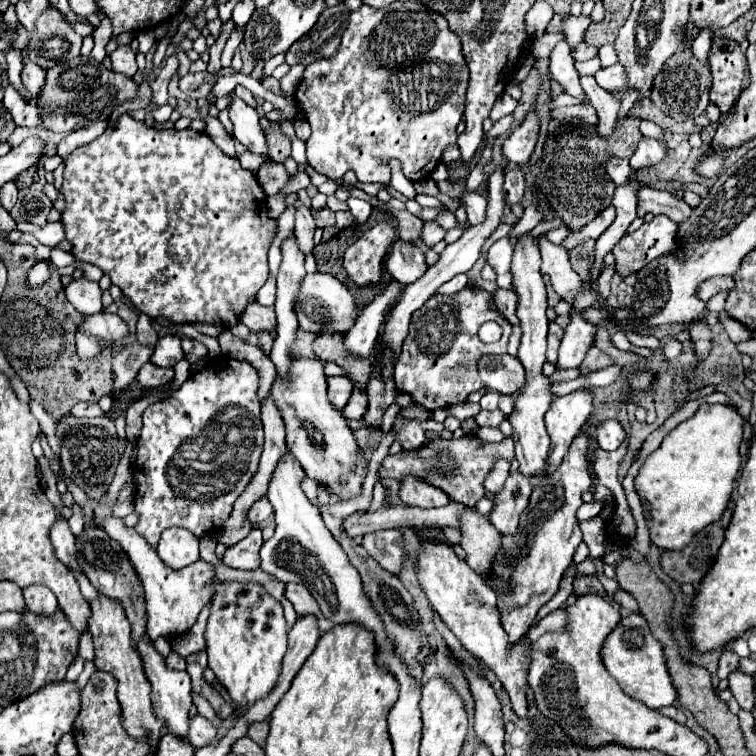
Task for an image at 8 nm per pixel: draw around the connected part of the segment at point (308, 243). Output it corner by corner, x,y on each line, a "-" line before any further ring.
300,200
294,206
296,206
296,228
294,228
294,236
296,236
296,242
300,244
302,254
310,254
314,250
316,222
312,218
312,212

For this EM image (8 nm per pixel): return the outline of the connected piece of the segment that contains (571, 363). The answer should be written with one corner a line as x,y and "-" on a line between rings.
574,308
570,312
570,318
572,318
572,324
564,330
564,338
560,344
560,354
558,354
558,362
556,362
558,370
578,368
582,364
588,348
592,346
594,334
596,334
594,324
582,320

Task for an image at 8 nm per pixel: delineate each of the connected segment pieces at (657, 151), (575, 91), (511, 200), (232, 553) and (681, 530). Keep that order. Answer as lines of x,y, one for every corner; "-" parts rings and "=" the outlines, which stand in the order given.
642,138
642,142
638,144
634,156
630,158
630,166
632,166
632,170
638,172
638,170
642,170
646,166
654,166
654,164
662,162
664,156
666,156
666,150
658,140
=
560,42
550,54
550,74
562,86
562,90
570,96
582,98
584,106
590,106
588,96
580,86
580,74
574,68
574,60
570,56
570,48
566,42
=
510,166
504,174
504,196
506,196
506,204
508,206
516,206
522,202
524,196
524,174
520,168
=
252,528
252,532
240,540
238,544
230,546
220,560
228,568
238,568
238,570
256,570
260,566
260,556
258,550
262,546
262,530
=
702,404
692,418
678,424
640,468
634,486
652,504
650,538
658,548
680,550
696,532
716,522
726,510
740,470
738,446
746,420
734,404

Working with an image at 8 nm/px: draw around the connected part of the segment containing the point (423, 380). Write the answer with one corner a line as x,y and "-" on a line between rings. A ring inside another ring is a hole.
464,288
452,296
440,296
440,302
432,296
424,308
414,312
416,318
422,320
422,338
418,338
416,330
410,330
402,344
400,360
394,370
396,388
400,392
412,394
416,404
422,404
432,412
436,408
460,404
470,392
482,388
476,372
476,360
482,354
504,354
508,336
512,334
512,324
490,310
490,296
490,292
480,288
-
488,320
502,326
502,338
496,344
484,344
478,338
478,328

